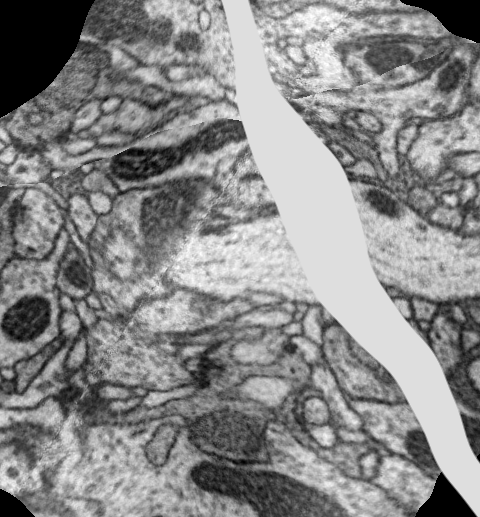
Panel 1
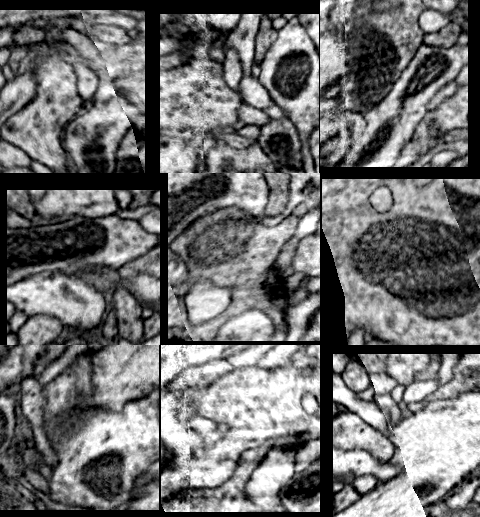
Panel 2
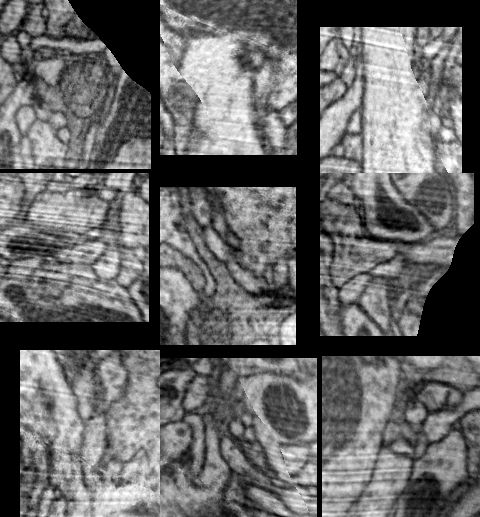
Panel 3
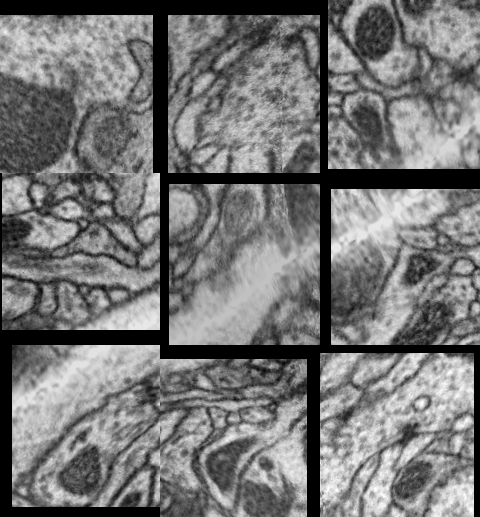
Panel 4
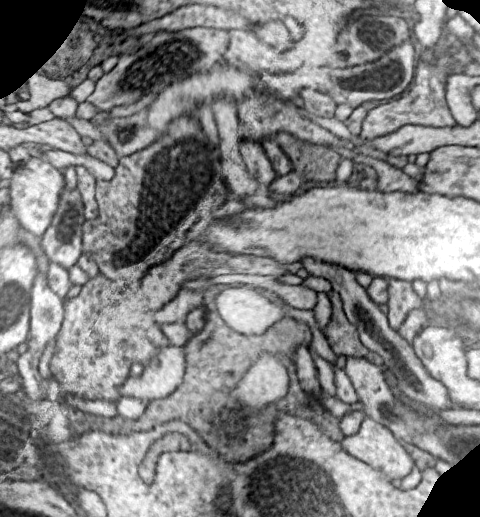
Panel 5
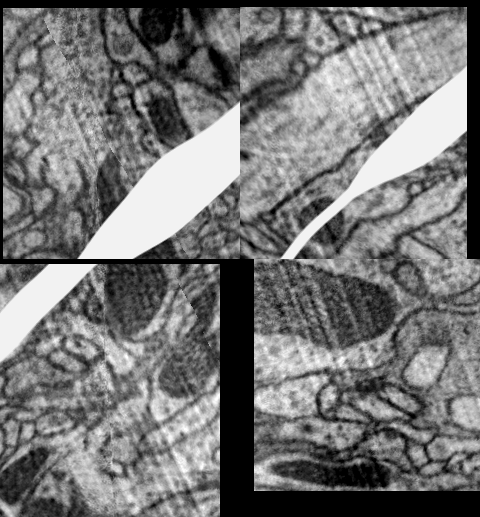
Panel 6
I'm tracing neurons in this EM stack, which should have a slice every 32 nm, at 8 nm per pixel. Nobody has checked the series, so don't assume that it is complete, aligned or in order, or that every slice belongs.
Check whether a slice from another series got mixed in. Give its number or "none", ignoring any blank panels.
none

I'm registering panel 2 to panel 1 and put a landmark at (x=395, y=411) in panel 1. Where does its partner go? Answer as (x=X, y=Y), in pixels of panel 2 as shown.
(x=123, y=255)

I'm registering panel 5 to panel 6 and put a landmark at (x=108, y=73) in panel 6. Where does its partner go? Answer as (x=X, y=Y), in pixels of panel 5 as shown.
(x=74, y=301)

